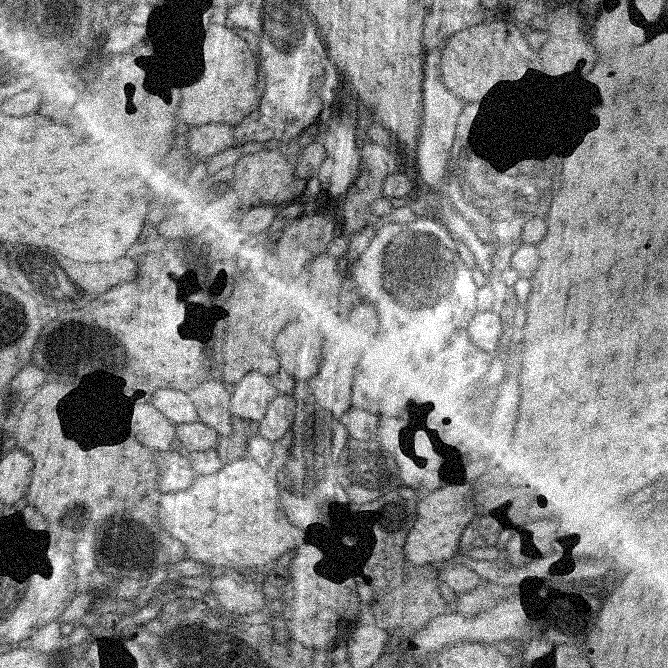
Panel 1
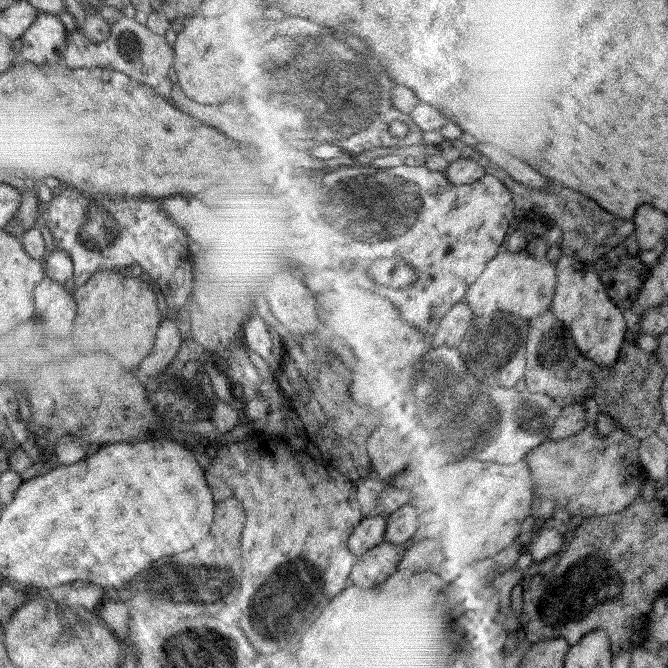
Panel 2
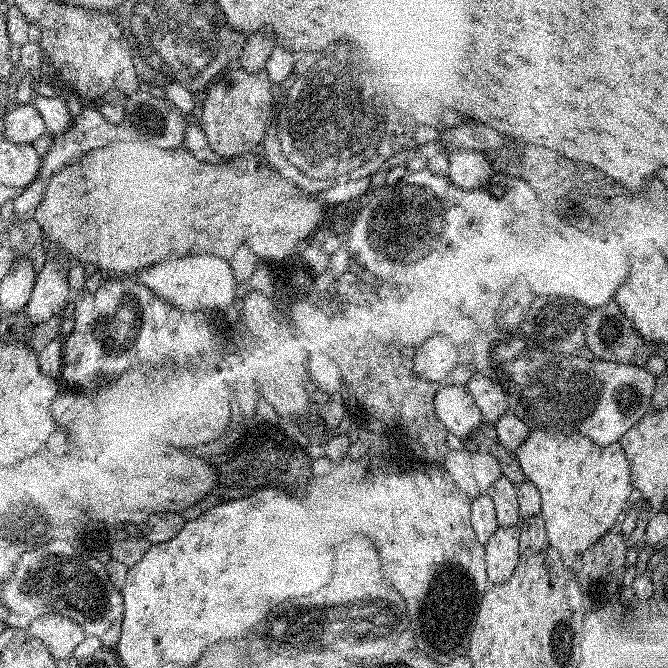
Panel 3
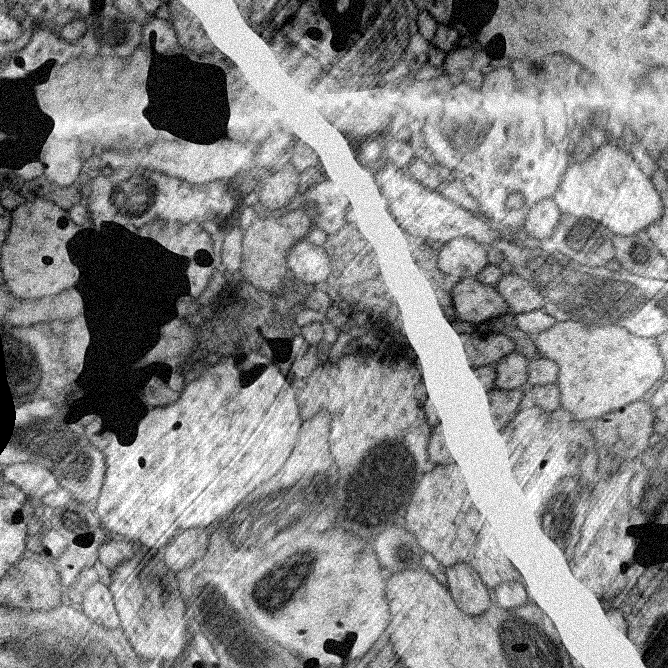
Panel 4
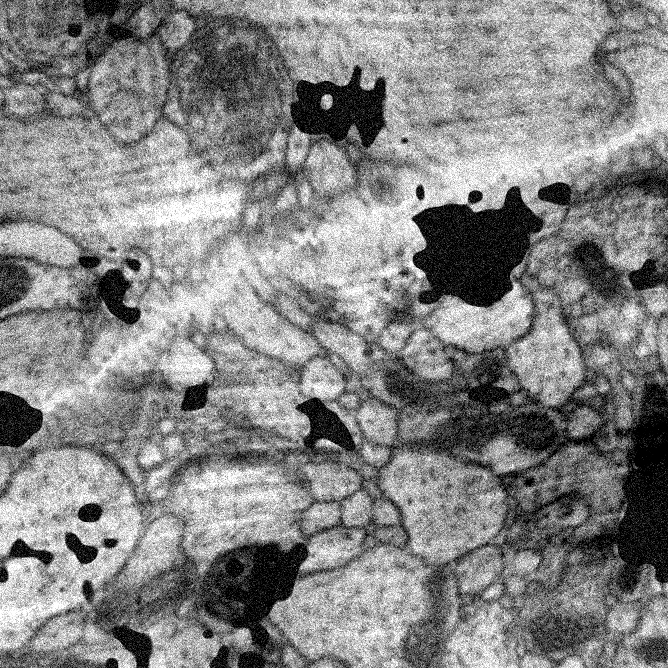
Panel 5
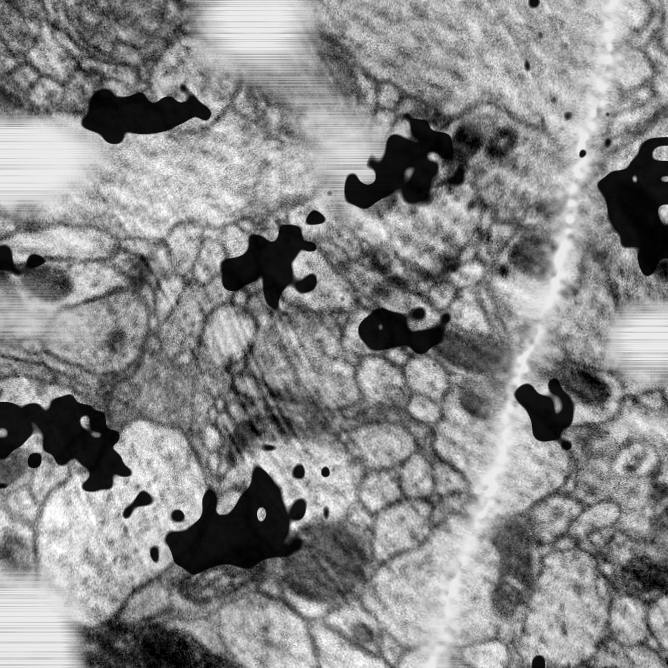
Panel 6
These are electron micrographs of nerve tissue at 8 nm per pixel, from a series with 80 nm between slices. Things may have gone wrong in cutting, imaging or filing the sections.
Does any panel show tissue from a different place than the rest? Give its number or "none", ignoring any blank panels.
none

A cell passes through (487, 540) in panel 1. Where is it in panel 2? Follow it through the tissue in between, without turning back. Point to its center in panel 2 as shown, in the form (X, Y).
(623, 273)

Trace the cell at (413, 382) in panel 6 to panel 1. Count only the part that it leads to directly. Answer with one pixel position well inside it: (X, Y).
(277, 421)

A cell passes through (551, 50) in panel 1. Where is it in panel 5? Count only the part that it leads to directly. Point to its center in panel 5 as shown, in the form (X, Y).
(145, 20)

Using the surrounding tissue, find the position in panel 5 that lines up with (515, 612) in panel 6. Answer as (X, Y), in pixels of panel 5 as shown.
(434, 658)

